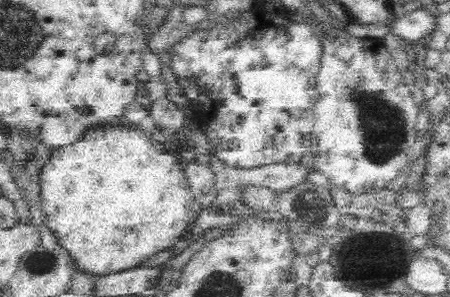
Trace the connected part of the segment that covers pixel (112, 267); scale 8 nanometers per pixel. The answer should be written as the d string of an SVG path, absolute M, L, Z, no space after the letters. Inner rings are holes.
M137 125L96 127L76 143L54 149L52 159L42 167L40 197L45 213L42 223L52 231L62 250L72 257L73 271L102 277L136 269L148 257L169 251L190 237L202 205L192 193L176 156L150 134L149 129L142 130Z

